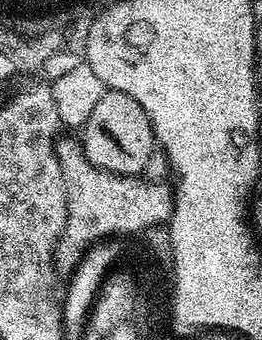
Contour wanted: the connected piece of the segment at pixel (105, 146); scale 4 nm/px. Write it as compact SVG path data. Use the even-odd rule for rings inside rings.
M109 90L103 91L99 96L88 122L80 129L80 143L92 166L117 176L142 174L150 155L156 152L152 122L144 106L140 106L136 98L128 98L128 94Z

